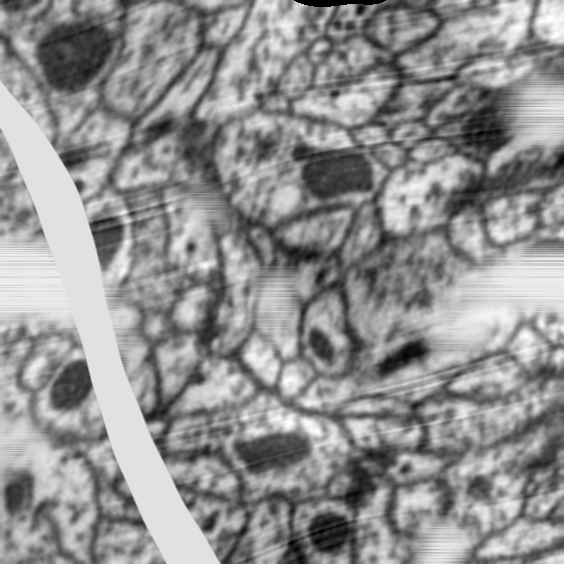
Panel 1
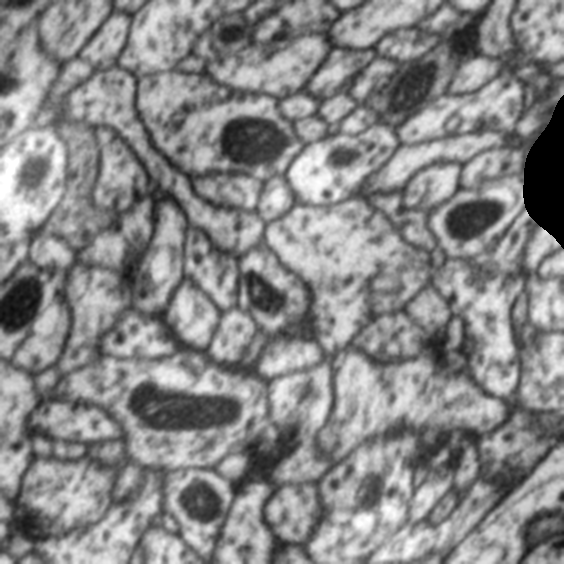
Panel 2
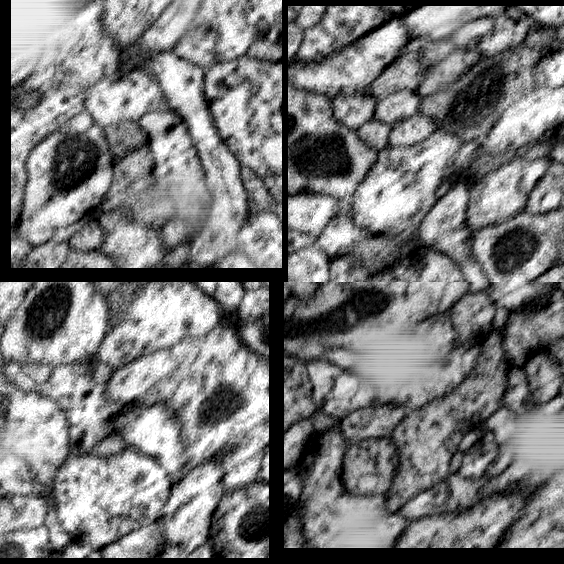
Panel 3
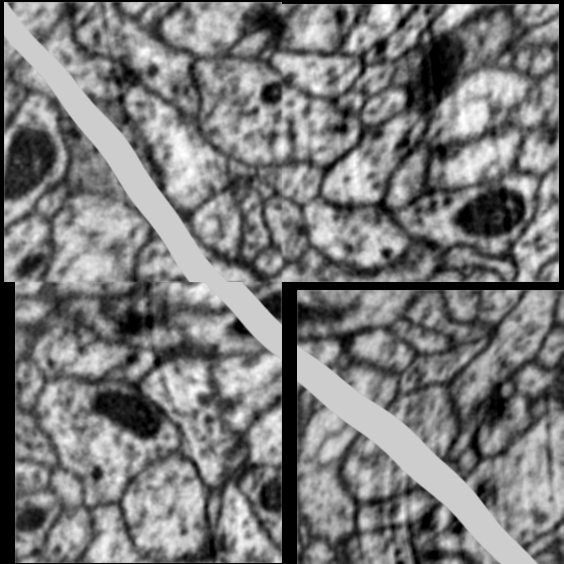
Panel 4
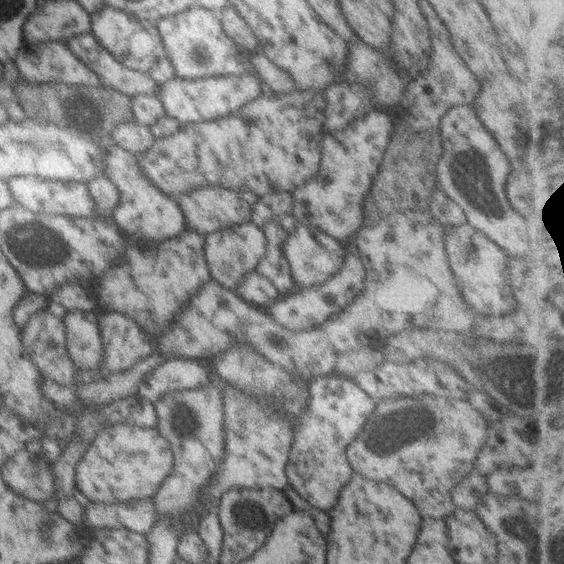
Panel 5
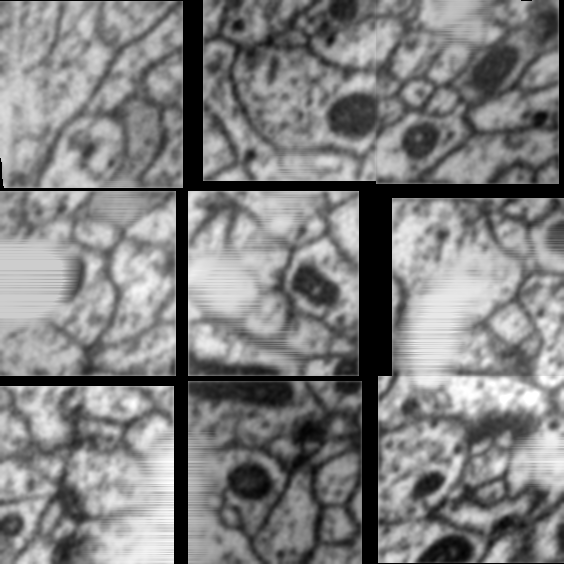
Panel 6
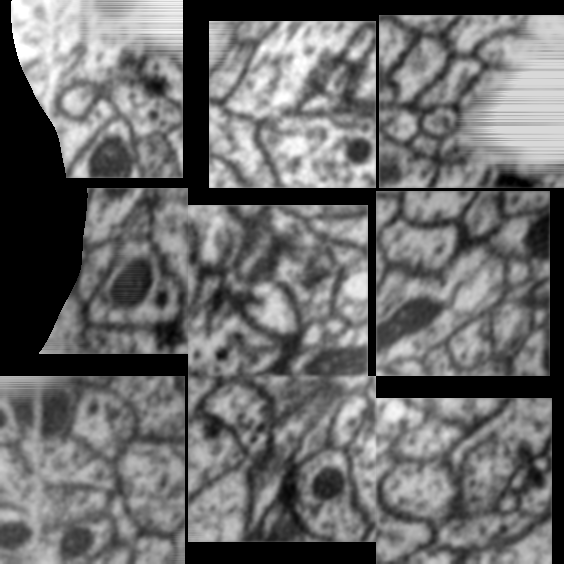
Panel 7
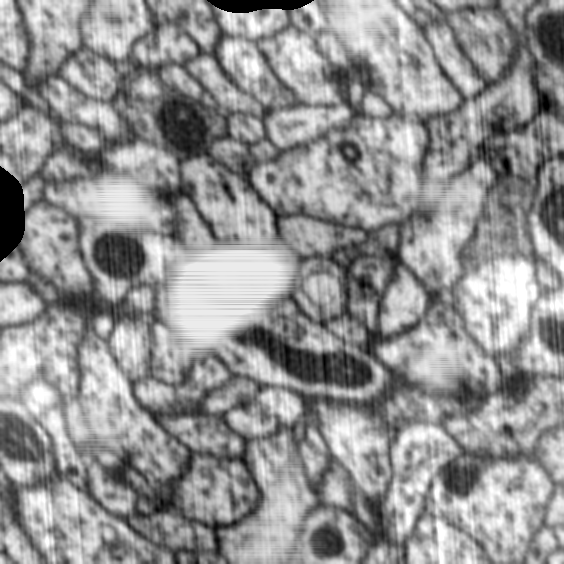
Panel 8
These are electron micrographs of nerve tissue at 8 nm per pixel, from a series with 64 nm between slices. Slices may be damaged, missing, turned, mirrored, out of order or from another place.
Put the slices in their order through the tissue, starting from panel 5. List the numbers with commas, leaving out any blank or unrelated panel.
5, 4, 8, 7, 3, 1, 2, 6

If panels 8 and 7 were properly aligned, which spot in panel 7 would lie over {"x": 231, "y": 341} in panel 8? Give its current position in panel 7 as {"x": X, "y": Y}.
{"x": 424, "y": 324}

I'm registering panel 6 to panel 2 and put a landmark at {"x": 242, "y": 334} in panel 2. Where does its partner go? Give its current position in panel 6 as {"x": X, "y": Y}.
{"x": 277, "y": 309}

